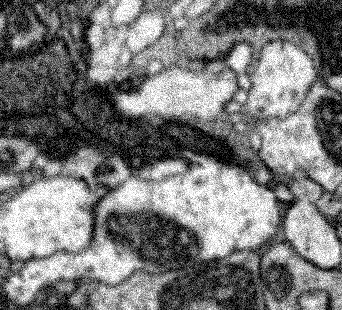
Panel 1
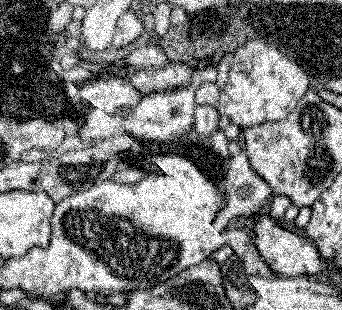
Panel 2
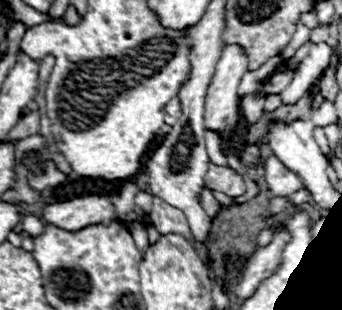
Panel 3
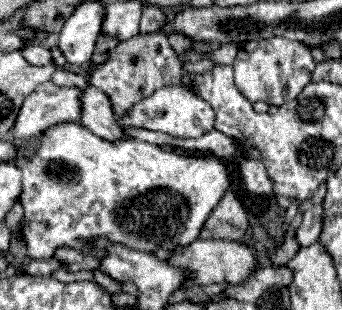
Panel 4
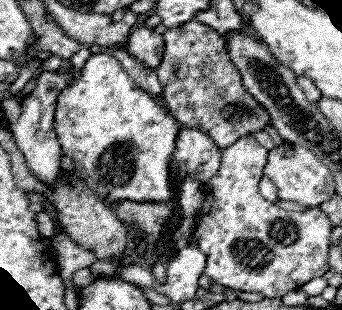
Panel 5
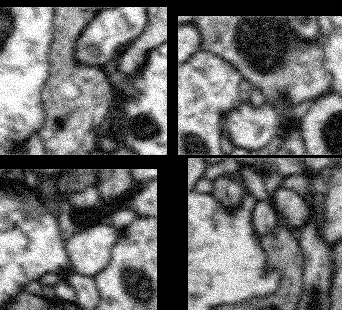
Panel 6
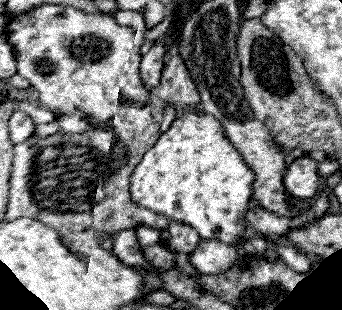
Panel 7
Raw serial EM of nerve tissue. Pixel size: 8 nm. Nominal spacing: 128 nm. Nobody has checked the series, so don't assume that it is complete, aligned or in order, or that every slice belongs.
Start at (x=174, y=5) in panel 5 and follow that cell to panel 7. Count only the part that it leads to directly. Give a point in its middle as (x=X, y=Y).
(x=211, y=256)

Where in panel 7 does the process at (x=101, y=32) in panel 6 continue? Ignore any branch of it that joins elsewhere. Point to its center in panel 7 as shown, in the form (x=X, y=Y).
(x=302, y=175)

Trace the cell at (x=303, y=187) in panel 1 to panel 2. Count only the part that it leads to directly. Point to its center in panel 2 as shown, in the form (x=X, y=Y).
(x=278, y=208)

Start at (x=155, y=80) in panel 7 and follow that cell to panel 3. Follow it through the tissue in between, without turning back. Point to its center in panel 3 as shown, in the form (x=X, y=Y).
(x=174, y=173)

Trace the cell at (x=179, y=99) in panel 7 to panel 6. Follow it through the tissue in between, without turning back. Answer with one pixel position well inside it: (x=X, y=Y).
(x=113, y=180)

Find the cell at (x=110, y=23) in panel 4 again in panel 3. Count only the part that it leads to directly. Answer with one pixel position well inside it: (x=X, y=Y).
(x=283, y=183)

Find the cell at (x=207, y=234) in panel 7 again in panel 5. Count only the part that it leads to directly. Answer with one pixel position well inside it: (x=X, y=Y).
(x=120, y=140)

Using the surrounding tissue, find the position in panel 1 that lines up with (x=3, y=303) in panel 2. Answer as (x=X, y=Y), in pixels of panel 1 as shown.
(x=31, y=301)

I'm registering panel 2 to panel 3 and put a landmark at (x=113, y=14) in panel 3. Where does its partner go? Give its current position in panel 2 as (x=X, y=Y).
(x=50, y=268)

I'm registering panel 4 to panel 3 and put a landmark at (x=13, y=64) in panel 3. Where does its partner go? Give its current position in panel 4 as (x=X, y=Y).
(x=157, y=300)

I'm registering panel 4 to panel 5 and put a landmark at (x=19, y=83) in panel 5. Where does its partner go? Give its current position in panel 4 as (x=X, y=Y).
(x=28, y=221)

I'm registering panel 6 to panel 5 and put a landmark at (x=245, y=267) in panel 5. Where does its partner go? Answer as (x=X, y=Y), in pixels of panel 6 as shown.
(x=124, y=298)

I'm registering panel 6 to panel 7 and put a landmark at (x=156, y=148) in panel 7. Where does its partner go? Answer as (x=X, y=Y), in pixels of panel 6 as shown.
(x=231, y=298)

